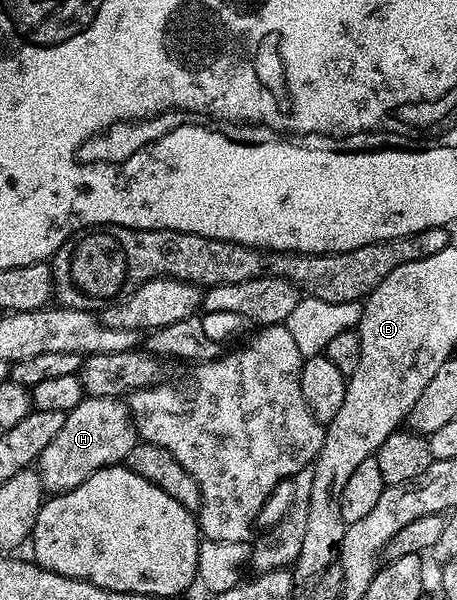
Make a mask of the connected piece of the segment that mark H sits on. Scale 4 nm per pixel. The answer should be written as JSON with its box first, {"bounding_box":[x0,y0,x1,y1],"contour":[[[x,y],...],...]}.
{"bounding_box":[36,397,139,492],"contour":[[[83,397],[76,409],[66,412],[60,433],[56,433],[56,437],[52,437],[52,442],[48,444],[48,449],[40,453],[36,470],[47,492],[71,491],[76,489],[76,485],[88,481],[92,473],[121,464],[132,451],[132,445],[139,442],[130,408],[121,398]]]}

